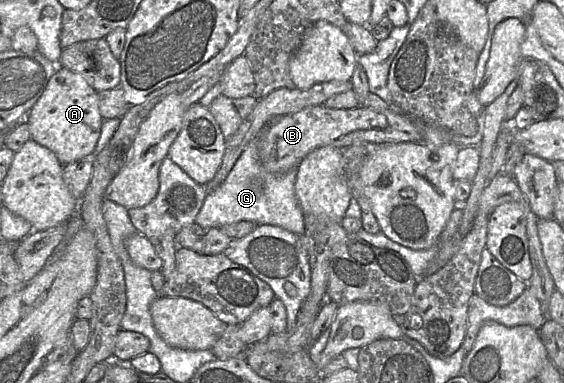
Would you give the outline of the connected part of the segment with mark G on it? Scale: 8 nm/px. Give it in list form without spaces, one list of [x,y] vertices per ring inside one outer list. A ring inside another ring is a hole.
[[[260,132],[254,135],[247,143],[223,184],[212,192],[208,192],[196,216],[195,222],[204,230],[219,228],[239,221],[251,221],[257,225],[247,236],[240,239],[232,239],[222,254],[227,256],[231,261],[249,269],[271,287],[275,297],[280,299],[286,308],[287,330],[291,330],[296,324],[297,316],[311,288],[311,269],[305,247],[304,213],[295,193],[297,168],[283,174],[267,171],[259,159],[257,148],[257,138],[259,134]],[[286,282],[291,282],[296,286],[297,295],[295,297],[290,297],[285,292],[284,284]]]

